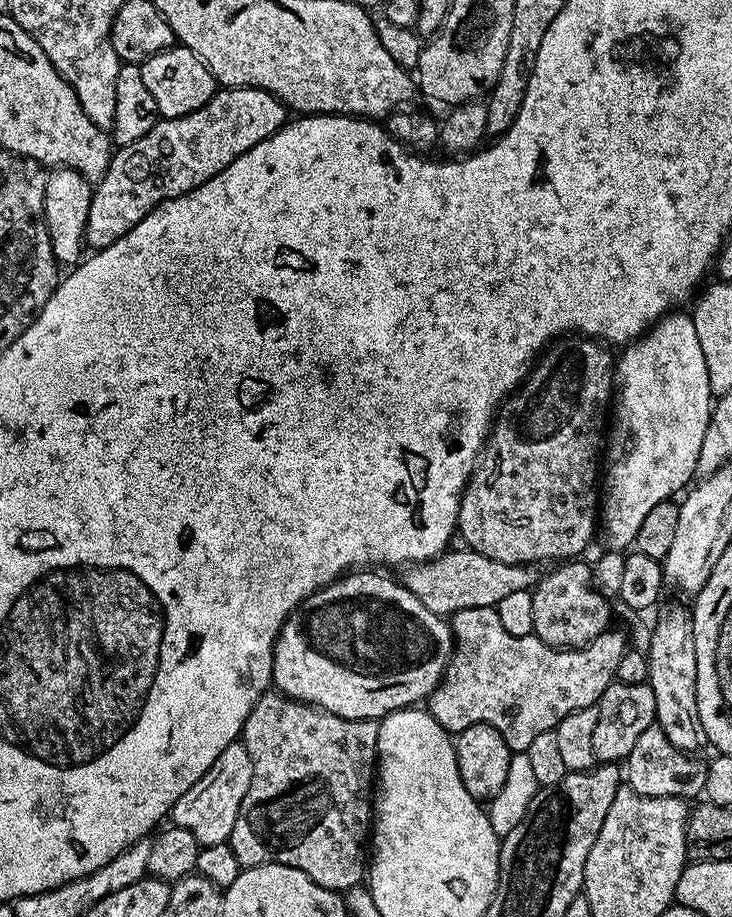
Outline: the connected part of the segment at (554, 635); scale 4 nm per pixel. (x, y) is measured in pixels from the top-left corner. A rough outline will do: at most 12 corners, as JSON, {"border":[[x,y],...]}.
{"border":[[561,563],[532,592],[532,631],[557,650],[609,631],[591,563]]}

